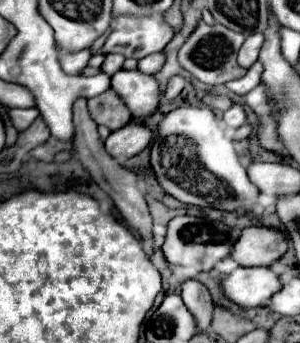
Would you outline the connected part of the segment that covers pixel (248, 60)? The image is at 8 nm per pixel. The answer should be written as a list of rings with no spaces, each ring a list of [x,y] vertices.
[[[249,35],[245,39],[245,43],[241,45],[241,51],[239,51],[239,63],[241,63],[241,67],[247,69],[247,67],[251,67],[257,61],[261,43],[263,43],[263,35]]]

